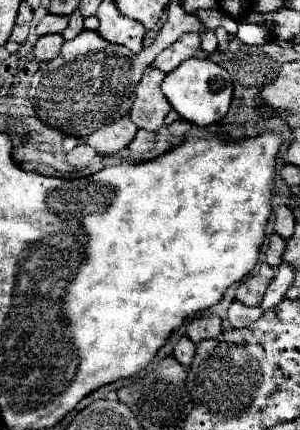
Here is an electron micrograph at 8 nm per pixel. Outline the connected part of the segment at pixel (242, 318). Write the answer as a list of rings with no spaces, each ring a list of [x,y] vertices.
[[[238,300],[232,302],[230,310],[228,310],[228,322],[232,328],[242,328],[244,324],[252,324],[262,316],[262,308],[260,306],[246,306]]]

